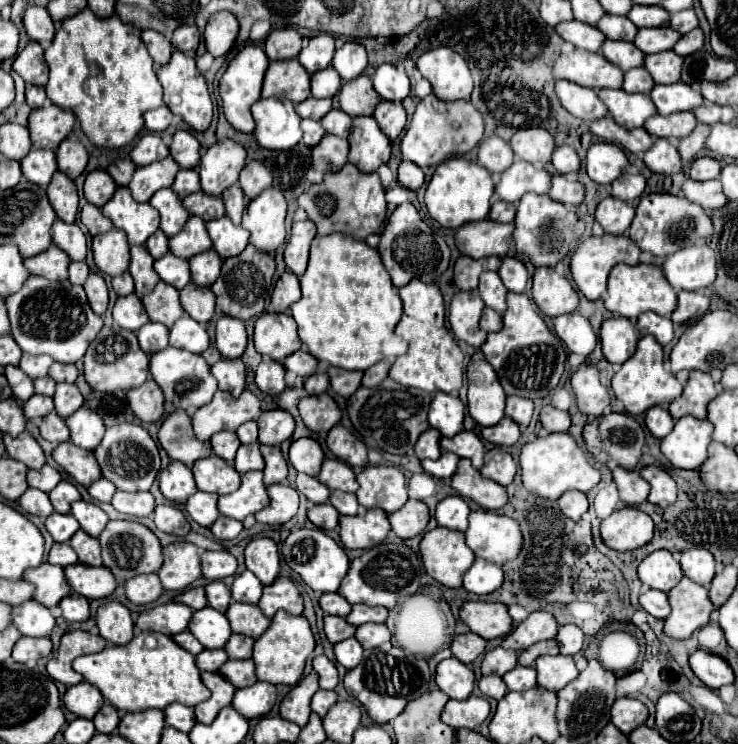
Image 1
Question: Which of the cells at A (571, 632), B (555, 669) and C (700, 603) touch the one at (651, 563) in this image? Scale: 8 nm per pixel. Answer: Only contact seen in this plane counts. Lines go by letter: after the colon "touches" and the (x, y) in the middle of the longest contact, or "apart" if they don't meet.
A: apart
B: apart
C: touches (675, 584)

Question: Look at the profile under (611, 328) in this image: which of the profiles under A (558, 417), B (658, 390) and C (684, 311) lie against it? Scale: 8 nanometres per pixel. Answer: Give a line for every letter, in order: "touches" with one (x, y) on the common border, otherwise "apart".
A: apart
B: touches (632, 355)
C: apart

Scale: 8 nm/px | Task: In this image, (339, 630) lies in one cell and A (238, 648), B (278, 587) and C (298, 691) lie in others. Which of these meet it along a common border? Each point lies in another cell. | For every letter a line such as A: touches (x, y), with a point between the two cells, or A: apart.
A: apart
B: apart
C: apart

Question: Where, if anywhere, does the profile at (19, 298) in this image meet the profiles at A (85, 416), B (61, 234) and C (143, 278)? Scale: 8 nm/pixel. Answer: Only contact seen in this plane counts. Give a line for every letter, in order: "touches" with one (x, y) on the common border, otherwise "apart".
A: apart
B: apart
C: apart

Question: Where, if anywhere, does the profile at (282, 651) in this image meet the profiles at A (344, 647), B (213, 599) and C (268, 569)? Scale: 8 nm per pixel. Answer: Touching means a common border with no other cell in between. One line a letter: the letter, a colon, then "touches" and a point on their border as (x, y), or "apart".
A: apart
B: apart
C: apart

